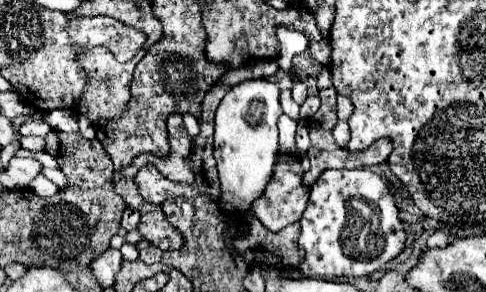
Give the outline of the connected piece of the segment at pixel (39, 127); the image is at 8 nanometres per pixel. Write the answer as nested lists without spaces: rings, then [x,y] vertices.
[[[32,121],[32,123],[22,125],[18,131],[20,131],[20,135],[40,135],[40,137],[44,137],[50,131],[50,127],[44,121]]]

